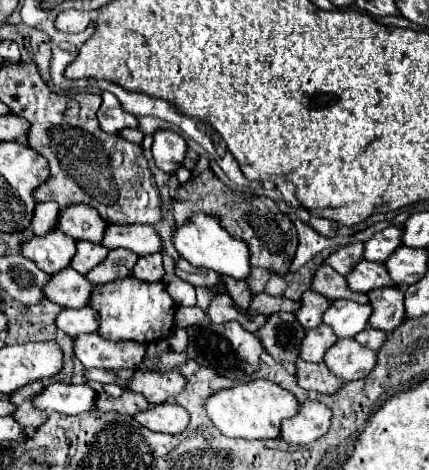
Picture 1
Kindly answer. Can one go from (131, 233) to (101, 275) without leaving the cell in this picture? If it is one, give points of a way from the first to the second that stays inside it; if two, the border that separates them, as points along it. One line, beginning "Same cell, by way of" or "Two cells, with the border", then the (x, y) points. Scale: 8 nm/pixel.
Two cells, with the border (109, 249), (128, 248), (128, 250), (131, 250), (132, 252), (138, 254), (139, 257)

